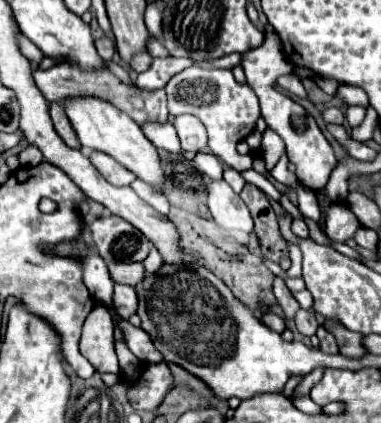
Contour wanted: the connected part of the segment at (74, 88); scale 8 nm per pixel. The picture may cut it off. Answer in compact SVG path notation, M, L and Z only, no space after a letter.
M53 65L51 69L35 69L33 71L33 79L37 83L37 87L41 89L41 93L45 95L47 101L63 101L67 97L73 95L89 95L89 97L97 97L97 99L105 99L109 103L113 103L117 109L121 109L123 113L127 113L133 121L137 121L139 125L155 121L155 123L165 123L167 121L167 99L165 99L165 91L157 89L157 91L143 91L137 87L129 87L125 83L121 83L111 71L91 71L85 73L73 65Z

